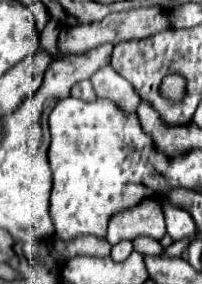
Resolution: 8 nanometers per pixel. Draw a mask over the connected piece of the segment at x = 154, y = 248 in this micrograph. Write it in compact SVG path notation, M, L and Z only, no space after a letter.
M137 237L133 241L135 251L139 251L141 255L163 255L163 247L159 241L151 239L151 237Z

